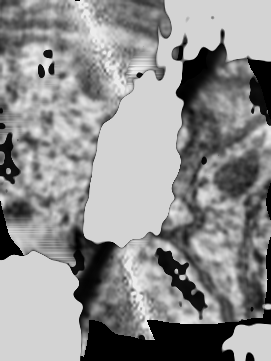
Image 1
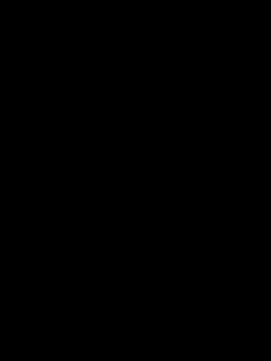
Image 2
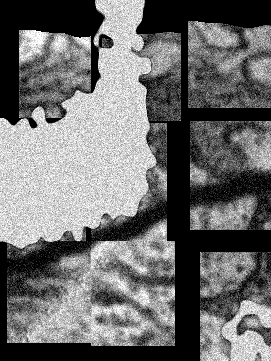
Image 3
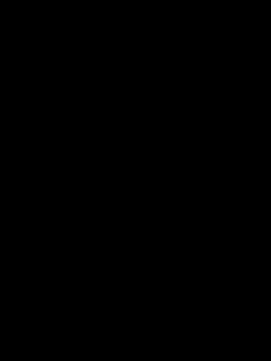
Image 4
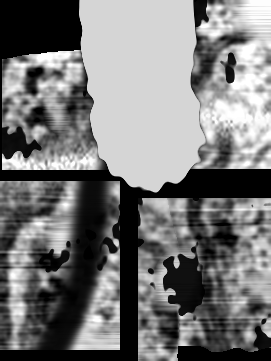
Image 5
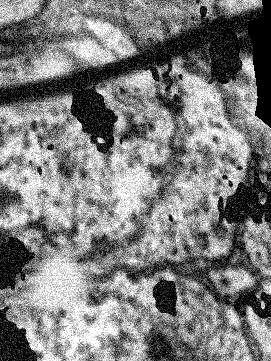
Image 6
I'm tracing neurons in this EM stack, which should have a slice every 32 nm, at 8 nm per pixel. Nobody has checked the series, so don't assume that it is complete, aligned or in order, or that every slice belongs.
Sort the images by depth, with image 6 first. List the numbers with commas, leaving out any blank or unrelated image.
6, 3, 5, 1

